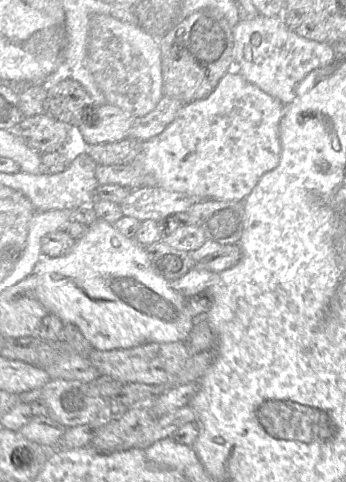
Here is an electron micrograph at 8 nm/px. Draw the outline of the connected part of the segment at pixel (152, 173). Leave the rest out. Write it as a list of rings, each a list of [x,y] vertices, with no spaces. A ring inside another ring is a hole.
[[[232,69],[221,78],[214,91],[208,97],[184,105],[177,112],[174,120],[160,134],[143,141],[140,146],[140,152],[132,163],[144,172],[144,184],[147,184],[147,186],[156,186],[171,192],[185,193],[199,197],[201,200],[244,200],[260,177],[279,164],[281,156],[280,121],[284,114],[284,109],[285,105],[279,100],[266,94],[257,86],[248,82],[237,70]]]

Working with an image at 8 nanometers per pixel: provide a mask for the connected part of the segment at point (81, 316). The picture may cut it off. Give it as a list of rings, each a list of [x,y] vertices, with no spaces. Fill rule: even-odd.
[[[97,219],[92,223],[87,233],[80,239],[75,240],[74,245],[67,253],[57,257],[42,257],[36,264],[32,274],[36,278],[36,295],[40,303],[50,314],[59,317],[63,323],[76,325],[82,335],[90,342],[93,349],[96,350],[128,349],[145,343],[186,342],[195,323],[194,317],[186,307],[187,298],[175,291],[169,281],[155,272],[145,246],[138,243],[134,238],[126,237],[113,224],[103,219]]]

